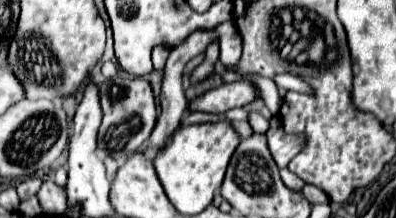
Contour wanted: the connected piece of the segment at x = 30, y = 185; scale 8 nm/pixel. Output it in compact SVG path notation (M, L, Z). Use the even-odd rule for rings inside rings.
M40 177L24 179L24 181L18 183L18 187L16 187L16 189L18 189L18 197L20 197L20 199L26 199L26 197L30 197L30 195L36 195L42 183L44 183L44 179L40 179Z

